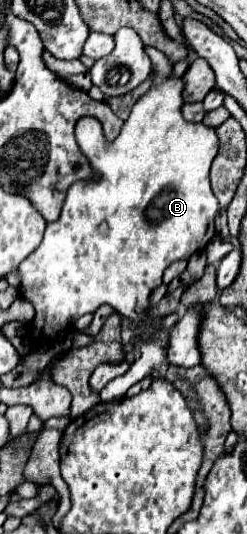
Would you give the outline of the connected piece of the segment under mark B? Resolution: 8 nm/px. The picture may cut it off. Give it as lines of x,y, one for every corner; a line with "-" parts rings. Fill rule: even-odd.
146,47
146,53
152,59
152,87
132,107
118,139
114,143
106,143
102,125
92,117
84,117
76,125
76,141
82,153
88,157
92,169
100,175
98,183
78,181
68,189
60,219
48,223
40,247
18,267
22,277
20,295
28,299
36,309
32,323
32,337
36,341
50,343
60,331
68,329
74,319
86,313
94,313
100,305
114,307
114,311
130,321
132,343
140,351
140,359
132,363
128,373
114,377
100,391
102,401
124,397
126,391
144,377
166,377
170,369
170,363
166,359
168,331
162,327
160,319
148,317
148,339
138,339
138,323
142,323
146,311
150,311
150,295
158,285
162,285
164,269
178,259
190,259
214,237
214,217
218,213
218,199
210,189
208,177
210,165
220,147
218,135
212,127
206,127
204,123
190,123
182,117
184,81
172,77
174,65
170,63
170,59
166,59
166,55
162,55
162,51
-
102,221
108,225
108,233
100,233
98,227

